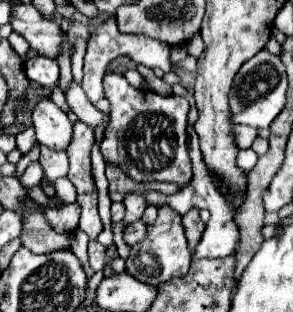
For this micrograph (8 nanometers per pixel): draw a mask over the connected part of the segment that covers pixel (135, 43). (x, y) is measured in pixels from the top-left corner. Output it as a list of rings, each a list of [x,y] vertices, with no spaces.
[[[108,18],[90,36],[88,50],[86,50],[86,56],[84,56],[84,80],[82,80],[82,86],[84,86],[84,94],[88,96],[90,102],[96,102],[96,100],[100,100],[104,96],[104,92],[102,92],[102,74],[104,74],[106,66],[119,56],[128,56],[137,64],[142,64],[151,69],[160,68],[163,72],[170,72],[170,68],[172,68],[172,64],[170,64],[170,46],[148,38],[148,36],[122,34],[122,32],[118,32],[116,18]]]

